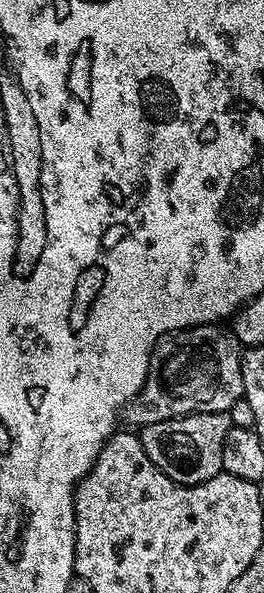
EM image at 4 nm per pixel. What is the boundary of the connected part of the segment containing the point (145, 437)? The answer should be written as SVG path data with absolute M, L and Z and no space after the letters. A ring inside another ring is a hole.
M230 413L186 414L183 418L170 418L144 426L138 431L138 436L149 460L153 460L165 476L183 486L196 486L222 471L221 448L231 427Z

